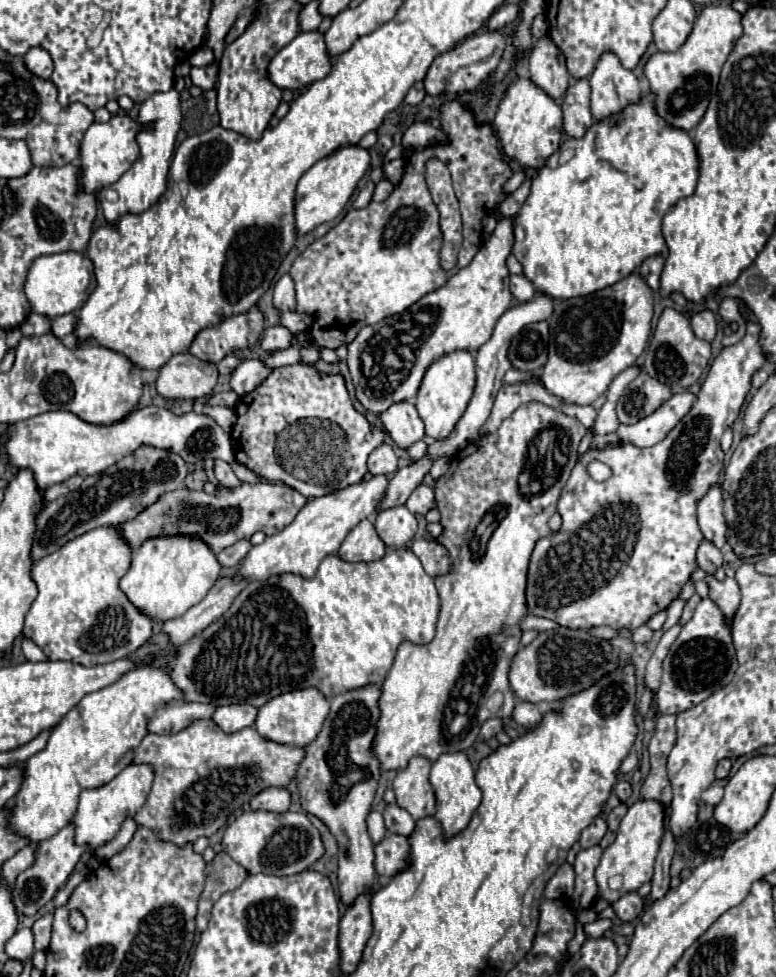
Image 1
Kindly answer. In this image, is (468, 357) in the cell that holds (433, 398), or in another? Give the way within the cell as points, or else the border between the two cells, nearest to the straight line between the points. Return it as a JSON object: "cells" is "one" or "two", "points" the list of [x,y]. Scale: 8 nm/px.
{"cells":"one","points":[[450,379]]}

